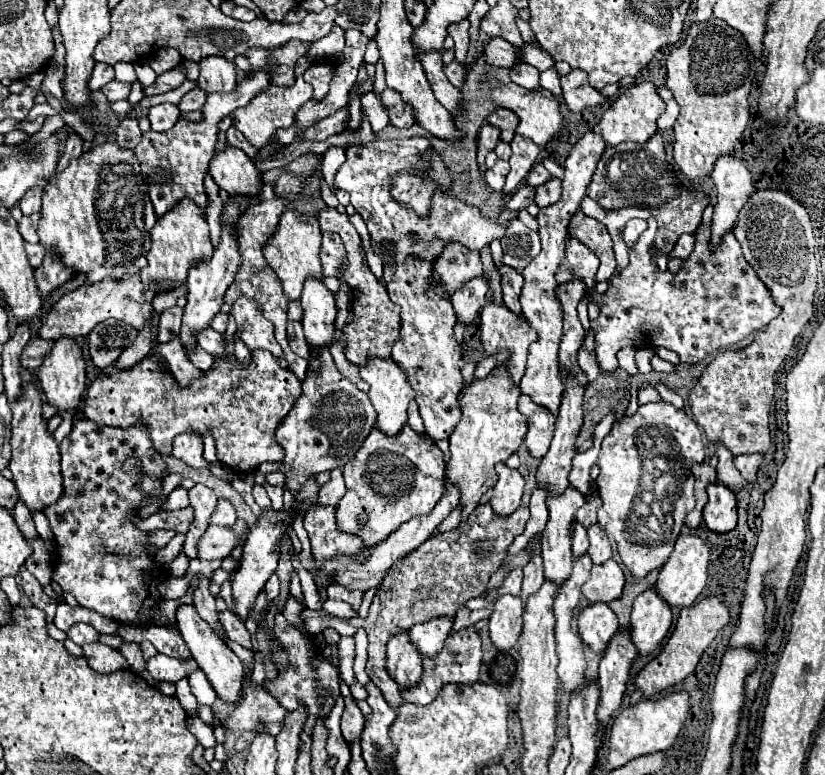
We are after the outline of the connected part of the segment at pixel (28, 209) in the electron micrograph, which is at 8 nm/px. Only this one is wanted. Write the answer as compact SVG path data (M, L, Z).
M37 186L37 188L31 188L31 190L21 198L21 212L23 212L25 216L35 214L35 212L41 212L41 194L43 194L43 188Z

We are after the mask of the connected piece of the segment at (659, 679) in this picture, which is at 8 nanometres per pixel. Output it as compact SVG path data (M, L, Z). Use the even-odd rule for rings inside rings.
M707 596L703 598L699 604L683 608L679 612L679 622L677 628L673 630L669 642L663 646L661 654L657 658L653 658L637 676L637 688L645 694L645 696L657 696L659 692L667 690L669 686L681 684L697 666L697 662L701 660L705 648L709 646L709 642L713 642L713 638L717 636L717 632L729 622L729 610L727 606L717 598L717 596Z

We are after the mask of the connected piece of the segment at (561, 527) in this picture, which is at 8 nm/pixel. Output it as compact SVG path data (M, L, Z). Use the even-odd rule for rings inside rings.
M567 488L561 496L549 496L549 520L543 532L541 556L545 566L545 578L551 580L557 590L569 578L573 556L571 556L571 522L575 518L577 508L585 504L585 496L575 488Z

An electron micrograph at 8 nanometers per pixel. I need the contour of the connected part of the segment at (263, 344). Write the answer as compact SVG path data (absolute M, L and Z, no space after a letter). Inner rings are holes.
M241 297L232 305L231 314L237 322L237 336L245 342L249 350L263 348L275 354L277 358L283 358L283 348L275 340L273 324L266 319L256 302L247 297Z

